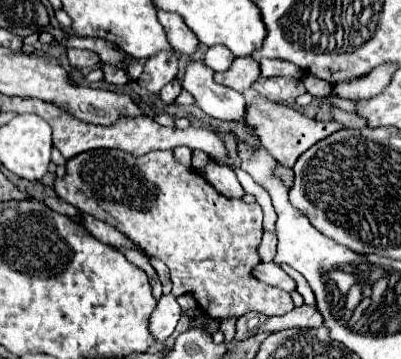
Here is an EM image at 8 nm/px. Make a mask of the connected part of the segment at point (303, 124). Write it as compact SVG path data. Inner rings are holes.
M255 96L251 100L251 104L247 106L247 124L253 128L255 136L261 140L263 148L283 166L293 166L297 162L297 158L309 150L315 142L327 138L329 134L337 132L339 128L343 128L343 124L339 122L317 122L311 120L307 116L303 116L301 112L285 106L285 104L277 104L271 102L263 96Z

